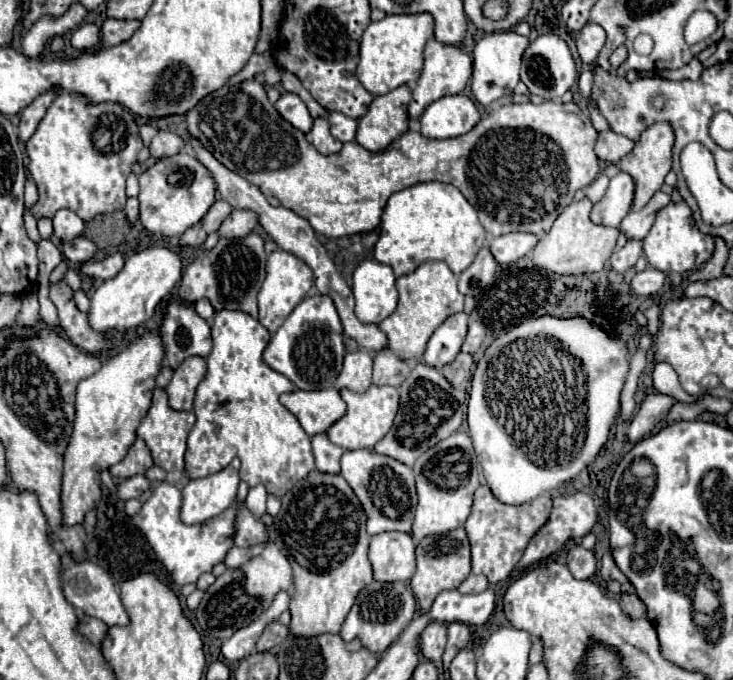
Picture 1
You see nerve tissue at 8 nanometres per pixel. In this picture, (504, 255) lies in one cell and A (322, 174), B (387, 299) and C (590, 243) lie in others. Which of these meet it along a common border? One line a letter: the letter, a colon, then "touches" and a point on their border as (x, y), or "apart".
A: touches (516, 232)
B: apart
C: touches (534, 247)

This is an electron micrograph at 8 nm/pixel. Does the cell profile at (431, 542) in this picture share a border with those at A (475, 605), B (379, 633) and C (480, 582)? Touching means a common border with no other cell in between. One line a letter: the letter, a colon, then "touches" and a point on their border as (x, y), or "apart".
A: touches (438, 594)
B: touches (414, 596)
C: touches (464, 580)

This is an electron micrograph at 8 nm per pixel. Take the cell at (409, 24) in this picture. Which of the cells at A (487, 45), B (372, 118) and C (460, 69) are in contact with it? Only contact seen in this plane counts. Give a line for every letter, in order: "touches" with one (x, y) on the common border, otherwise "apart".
A: apart
B: touches (392, 89)
C: touches (421, 62)

